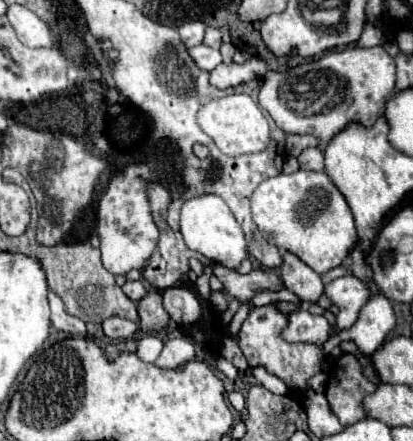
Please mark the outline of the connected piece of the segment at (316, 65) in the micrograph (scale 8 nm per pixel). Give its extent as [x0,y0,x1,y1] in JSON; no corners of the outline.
[259,47,395,143]

